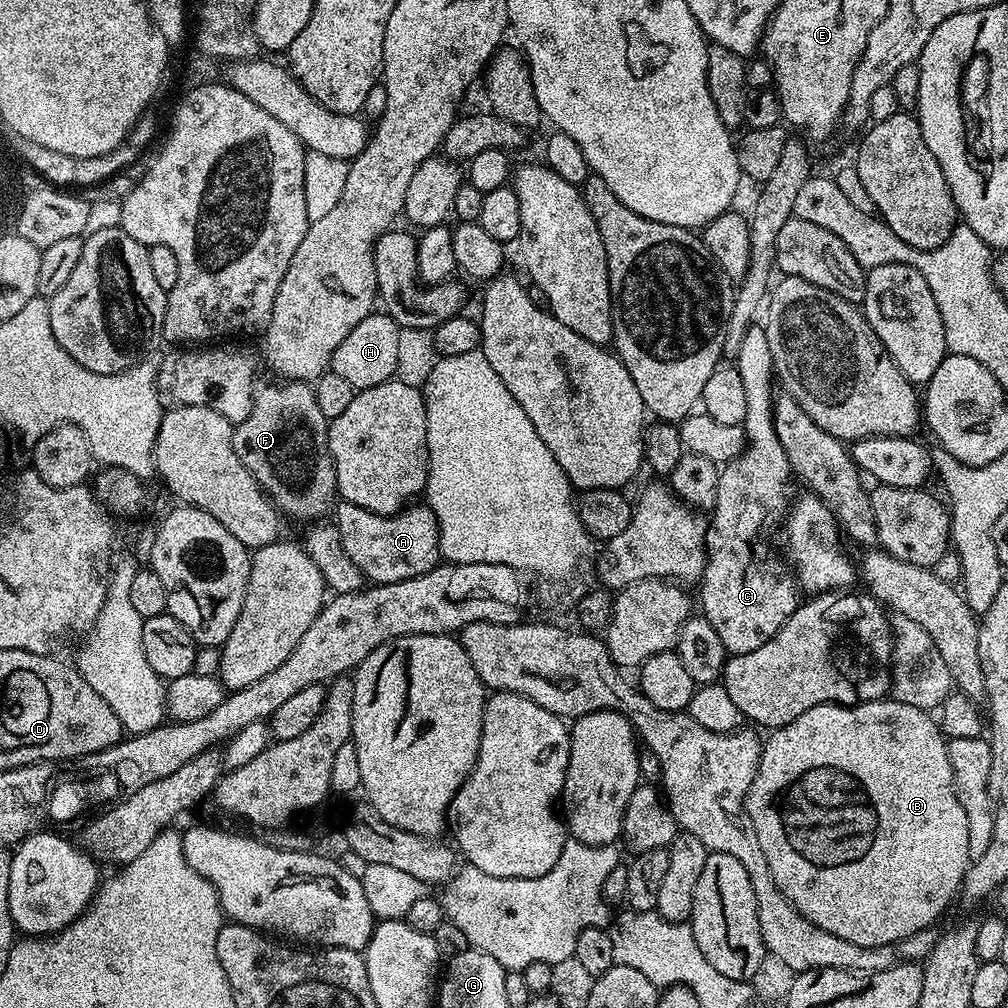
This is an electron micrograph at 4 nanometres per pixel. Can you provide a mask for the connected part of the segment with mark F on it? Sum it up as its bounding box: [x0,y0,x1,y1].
[232,379,338,522]

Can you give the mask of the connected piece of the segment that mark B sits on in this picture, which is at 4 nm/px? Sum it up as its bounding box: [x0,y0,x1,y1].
[744,698,970,948]

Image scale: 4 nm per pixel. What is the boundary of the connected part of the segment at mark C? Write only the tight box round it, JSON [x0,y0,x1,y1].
[698,323,798,656]

